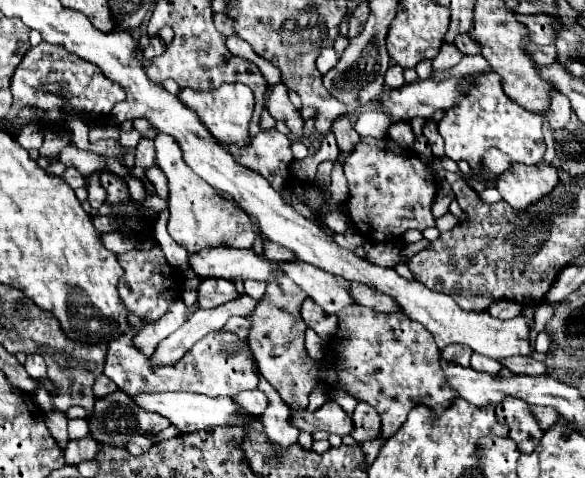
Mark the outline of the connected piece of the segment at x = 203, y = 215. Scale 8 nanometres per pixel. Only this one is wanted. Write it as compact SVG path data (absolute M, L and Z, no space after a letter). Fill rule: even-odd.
M157 133L155 137L155 163L169 179L169 235L185 247L189 253L199 253L207 247L247 247L251 249L255 239L261 235L255 231L251 217L237 207L233 201L223 199L209 183L203 183L199 175L183 163L183 151L171 135Z

